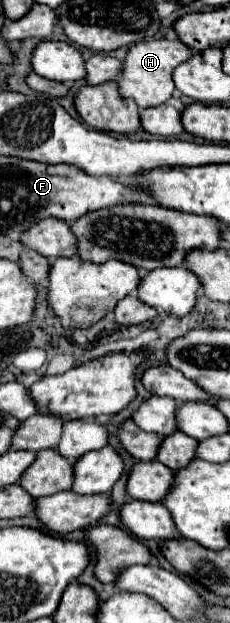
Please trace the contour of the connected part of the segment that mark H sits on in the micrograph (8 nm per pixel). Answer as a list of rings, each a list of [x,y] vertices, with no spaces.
[[[144,40],[134,46],[130,46],[130,52],[124,60],[124,70],[118,78],[120,94],[124,98],[134,98],[140,108],[150,108],[150,106],[160,106],[166,104],[172,98],[174,92],[174,82],[172,82],[172,72],[178,64],[186,62],[192,58],[192,50],[180,42],[180,40]]]

